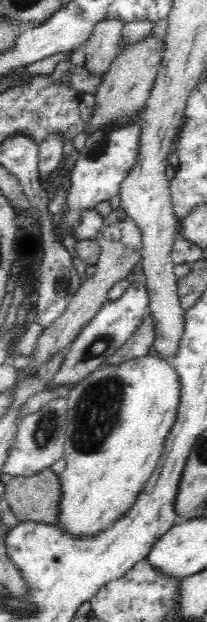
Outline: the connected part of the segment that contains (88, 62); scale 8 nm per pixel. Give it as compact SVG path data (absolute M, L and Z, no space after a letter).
M105 18L96 24L89 41L82 48L85 50L85 65L81 69L89 70L91 76L104 77L119 54L124 23L119 18Z

